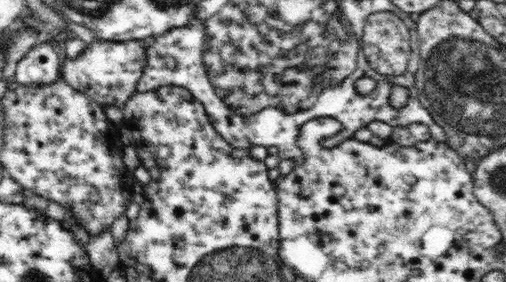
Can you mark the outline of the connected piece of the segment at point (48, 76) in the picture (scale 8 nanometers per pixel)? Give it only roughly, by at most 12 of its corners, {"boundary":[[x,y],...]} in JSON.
{"boundary":[[44,39],[16,63],[16,81],[50,85],[62,76],[62,57]]}

